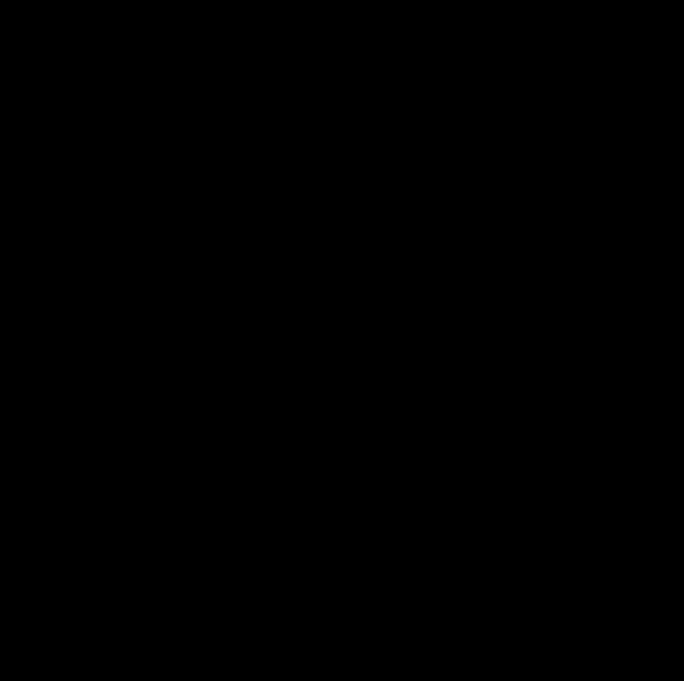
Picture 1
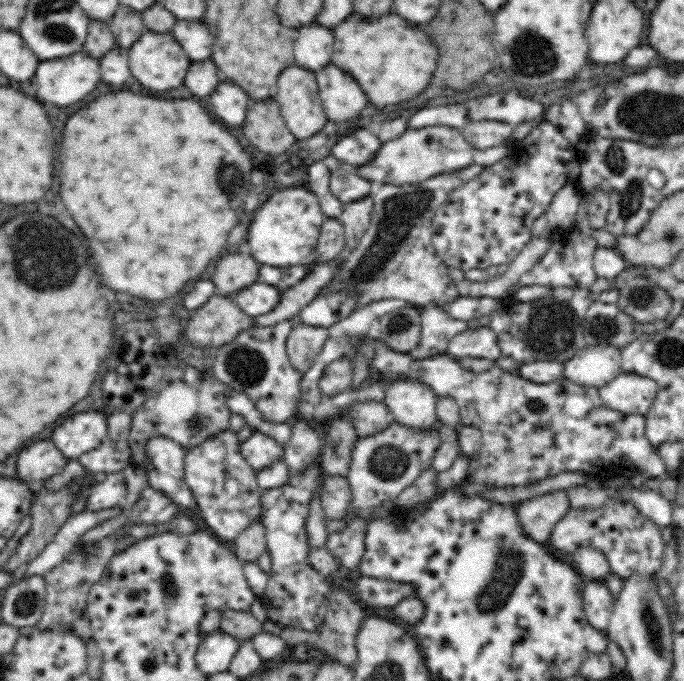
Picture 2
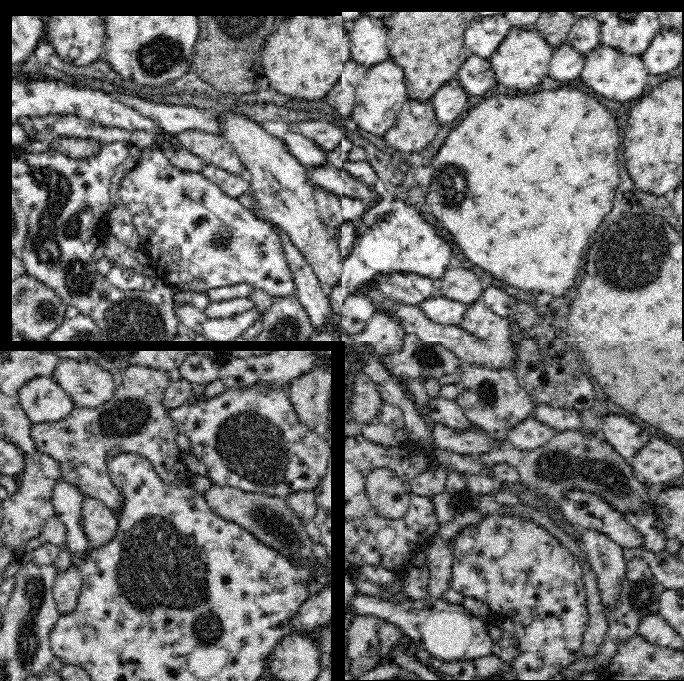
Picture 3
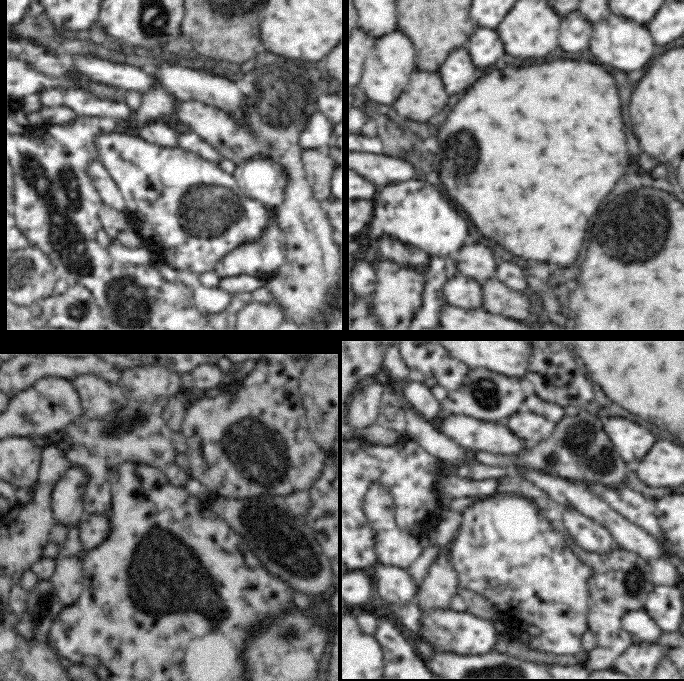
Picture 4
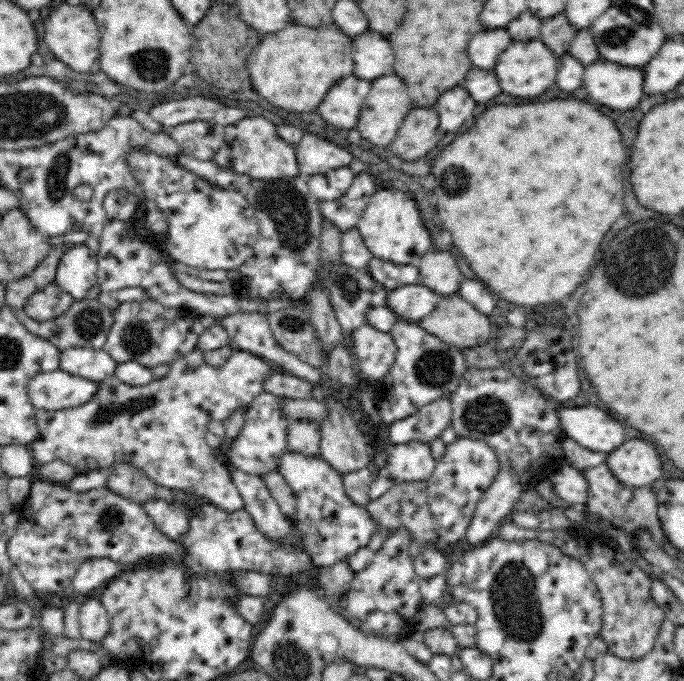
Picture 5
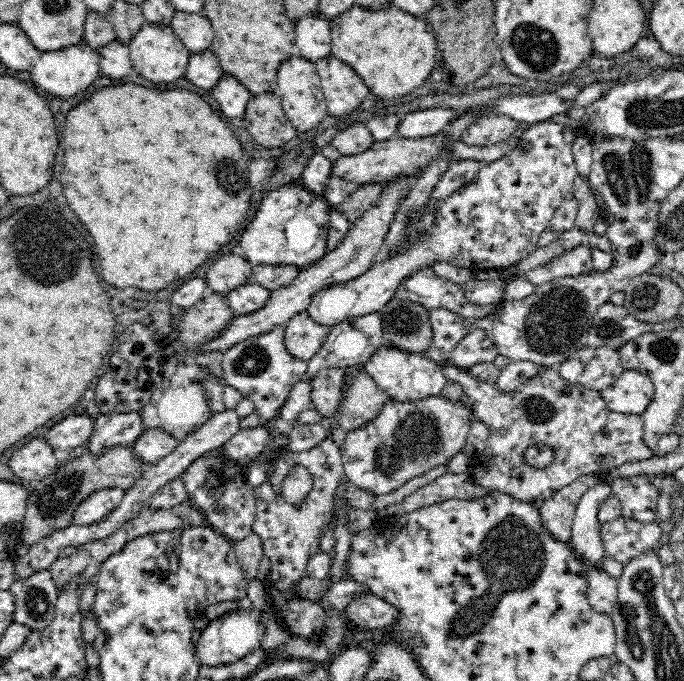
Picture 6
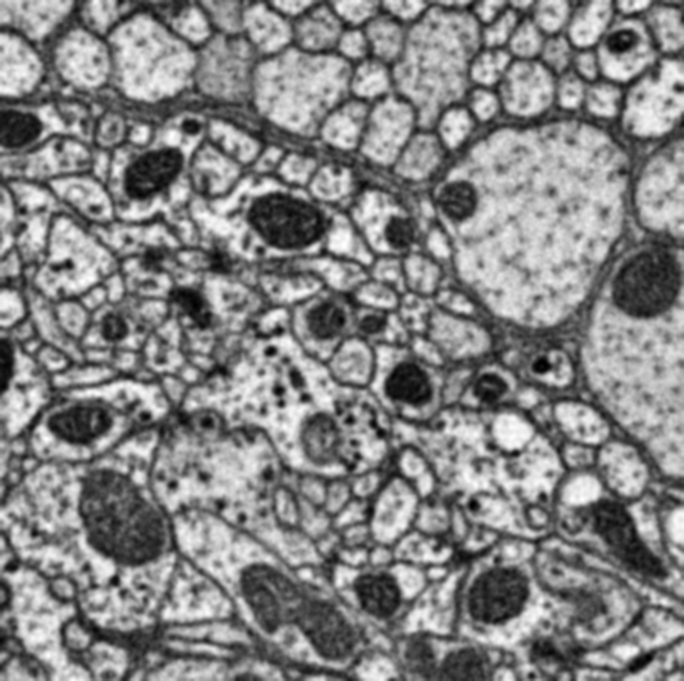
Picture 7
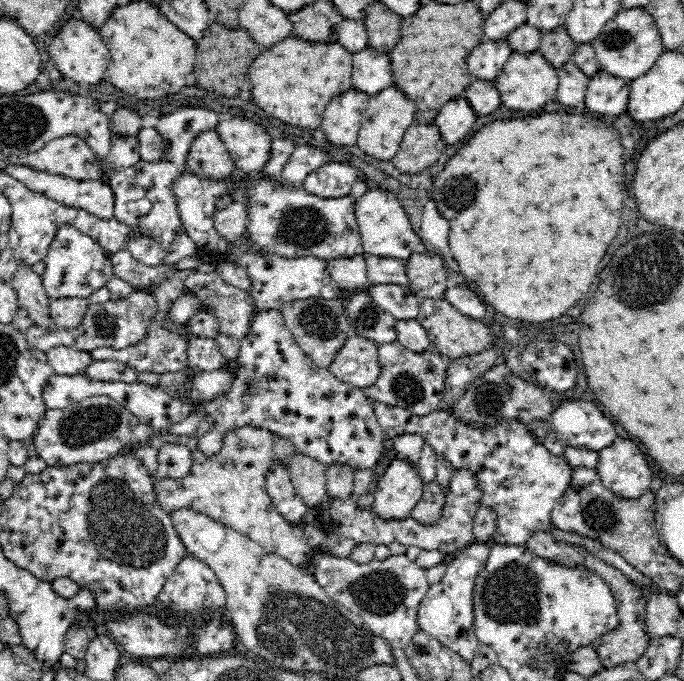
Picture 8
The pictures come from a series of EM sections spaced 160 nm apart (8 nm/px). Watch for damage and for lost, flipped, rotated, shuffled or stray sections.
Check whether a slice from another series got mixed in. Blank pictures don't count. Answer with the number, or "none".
none

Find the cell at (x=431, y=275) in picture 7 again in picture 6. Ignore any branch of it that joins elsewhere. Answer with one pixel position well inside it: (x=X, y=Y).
(x=227, y=272)

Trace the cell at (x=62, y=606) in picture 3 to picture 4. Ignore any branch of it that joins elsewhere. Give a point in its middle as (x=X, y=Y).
(x=68, y=570)

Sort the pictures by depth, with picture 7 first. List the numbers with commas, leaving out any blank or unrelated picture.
7, 8, 5, 2, 6, 3, 4

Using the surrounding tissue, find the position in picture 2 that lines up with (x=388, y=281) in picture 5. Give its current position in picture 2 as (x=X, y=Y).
(x=295, y=281)

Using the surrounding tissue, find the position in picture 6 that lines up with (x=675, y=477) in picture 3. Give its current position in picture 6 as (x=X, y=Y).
(x=10, y=479)

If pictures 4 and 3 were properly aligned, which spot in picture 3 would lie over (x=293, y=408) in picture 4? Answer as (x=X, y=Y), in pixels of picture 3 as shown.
(x=286, y=405)

